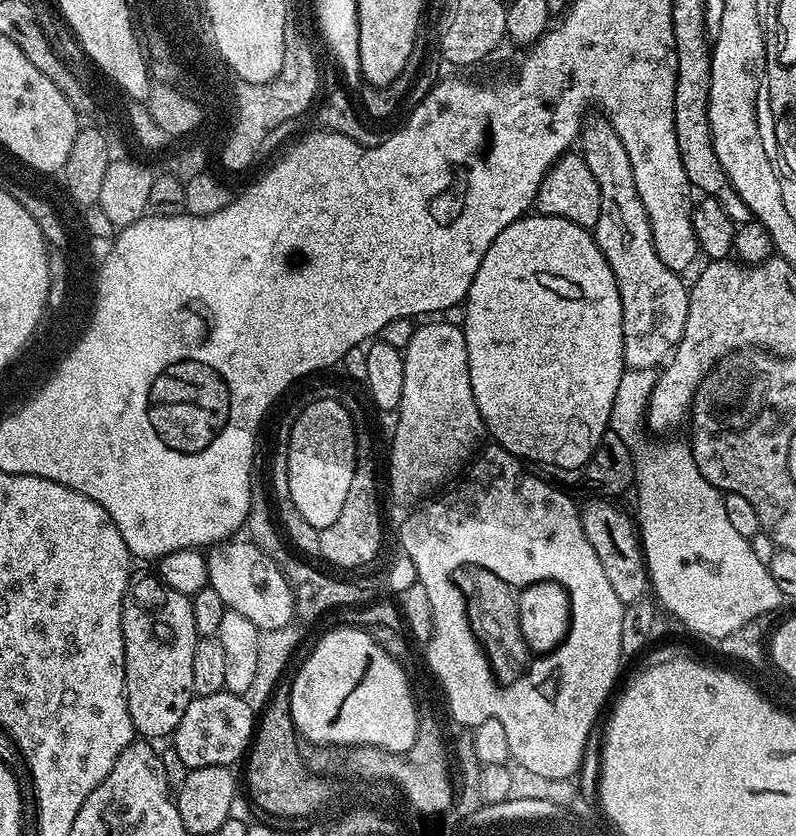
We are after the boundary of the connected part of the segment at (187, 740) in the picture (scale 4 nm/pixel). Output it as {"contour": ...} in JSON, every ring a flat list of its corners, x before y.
{"contour":[[223,691,205,696,196,696,186,706,182,722,178,722,174,733,174,749,178,758,191,770,202,766,235,765,235,760,247,753,258,723,257,713,247,705,243,695]]}

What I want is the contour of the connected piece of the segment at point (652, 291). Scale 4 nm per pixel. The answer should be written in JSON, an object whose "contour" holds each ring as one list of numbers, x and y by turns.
{"contour":[[603,114,585,119,578,141,579,155,584,157,594,182,598,182,598,198,602,198,602,210,594,229,596,245,602,250,610,270,614,270,616,285,622,298,622,342,624,343,624,362,628,368,659,369,676,350,676,344,682,338,688,313,687,283,683,284,681,273,670,270,662,262,654,246,654,221,648,216,644,205,641,185,634,174,634,166,620,135,614,130,611,120]]}

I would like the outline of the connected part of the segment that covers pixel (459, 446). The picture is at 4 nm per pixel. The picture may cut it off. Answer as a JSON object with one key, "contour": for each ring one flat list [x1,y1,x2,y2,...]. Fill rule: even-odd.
{"contour":[[443,318,433,320,436,320,433,324,421,323,408,345,402,350,402,398,398,415,395,417,396,429,392,432,392,453,388,456,388,484,392,487,392,496,396,500,423,501,431,497,435,493,432,491,447,476,461,471,460,464,467,465,473,459,477,451,476,443,480,440,480,432,482,436,485,431,484,420,478,414,478,406,474,402,474,390,470,390,470,366,466,354,464,329,458,325,448,324]]}

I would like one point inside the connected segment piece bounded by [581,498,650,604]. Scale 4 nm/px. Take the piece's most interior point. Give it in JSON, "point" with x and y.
{"point":[614,536]}

